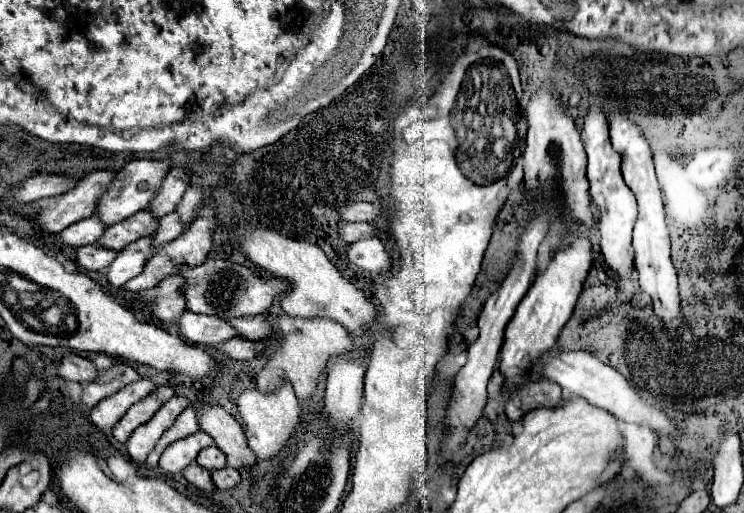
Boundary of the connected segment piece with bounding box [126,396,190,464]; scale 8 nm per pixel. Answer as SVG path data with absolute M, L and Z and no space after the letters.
M174 396L146 424L138 426L126 442L126 450L128 450L130 458L140 464L146 462L148 454L152 452L152 448L156 446L156 442L160 440L164 430L168 426L172 426L174 420L178 418L178 414L188 406L190 406L190 400L186 396Z

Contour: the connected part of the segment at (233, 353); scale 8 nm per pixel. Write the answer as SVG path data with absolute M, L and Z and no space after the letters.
M240 336L228 340L226 344L220 346L220 350L224 352L224 356L234 358L234 360L252 360L260 354L264 354L266 344L264 342L252 342L252 340L244 340Z

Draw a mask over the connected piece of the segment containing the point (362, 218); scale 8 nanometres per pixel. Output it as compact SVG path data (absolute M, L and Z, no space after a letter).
M356 202L352 206L346 206L340 214L342 214L342 220L346 222L374 222L380 212L382 212L380 204Z

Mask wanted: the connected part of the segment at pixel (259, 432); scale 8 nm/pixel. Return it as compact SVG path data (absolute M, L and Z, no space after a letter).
M282 384L282 388L276 394L268 394L268 396L258 390L246 390L238 398L236 406L244 422L244 434L248 438L248 446L262 460L272 460L286 446L288 438L296 432L296 426L302 416L300 402L292 392L290 384Z

